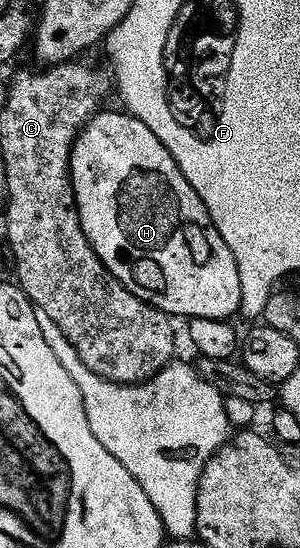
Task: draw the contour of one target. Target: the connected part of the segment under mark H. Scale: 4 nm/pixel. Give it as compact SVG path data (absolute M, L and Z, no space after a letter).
M125 110L99 111L78 135L70 159L71 180L75 188L80 222L100 262L136 298L159 308L171 318L216 319L229 321L242 307L240 270L228 242L220 238L220 230L208 214L208 206L196 194L192 182L184 178L184 170L168 154L164 142L144 126L142 120Z

